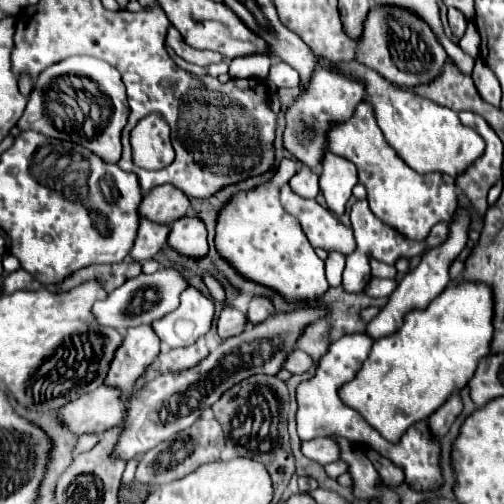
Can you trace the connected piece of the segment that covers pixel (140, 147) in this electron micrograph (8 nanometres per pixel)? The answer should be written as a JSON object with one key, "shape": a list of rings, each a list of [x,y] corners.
{"shape":[[[161,116],[141,120],[131,132],[133,162],[145,170],[161,170],[173,162],[169,126]]]}

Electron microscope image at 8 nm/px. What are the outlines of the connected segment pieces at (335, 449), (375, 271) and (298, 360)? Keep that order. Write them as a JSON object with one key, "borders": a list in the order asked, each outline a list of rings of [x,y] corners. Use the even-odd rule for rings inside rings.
{"borders":[[[[313,438],[313,440],[303,442],[303,454],[325,466],[339,460],[341,450],[333,438]]],[[[371,259],[371,275],[375,278],[394,278],[397,274],[395,266],[387,265],[375,259]]],[[[295,350],[293,356],[289,356],[289,360],[285,362],[285,368],[291,370],[293,374],[305,374],[309,368],[313,366],[313,358],[309,354],[305,354],[303,350]]]]}

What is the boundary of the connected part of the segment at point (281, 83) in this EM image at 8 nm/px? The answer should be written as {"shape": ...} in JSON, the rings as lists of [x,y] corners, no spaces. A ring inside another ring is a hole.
{"shape":[[[275,60],[271,64],[269,76],[267,76],[277,88],[291,88],[291,86],[299,86],[299,74],[297,70],[293,70],[289,64]]]}

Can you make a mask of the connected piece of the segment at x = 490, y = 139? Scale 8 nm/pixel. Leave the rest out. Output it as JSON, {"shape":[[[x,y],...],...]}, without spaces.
{"shape":[[[463,110],[463,112],[459,112],[459,120],[465,126],[475,128],[487,144],[485,154],[481,156],[481,160],[477,160],[477,164],[473,164],[473,168],[469,168],[469,172],[465,172],[465,176],[457,178],[457,186],[465,192],[465,196],[471,200],[475,210],[479,214],[485,214],[485,210],[487,210],[487,192],[501,178],[503,142],[495,134],[495,130],[485,120],[481,120],[479,114]]]}

